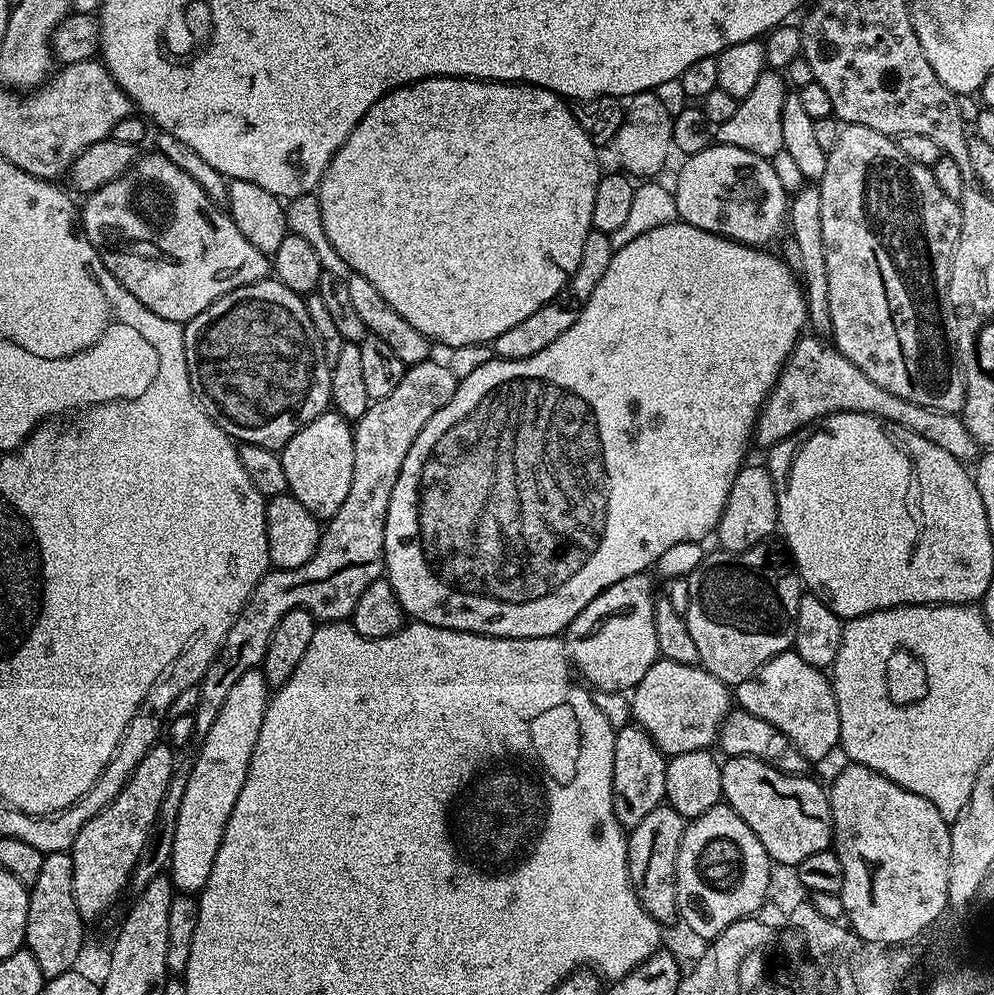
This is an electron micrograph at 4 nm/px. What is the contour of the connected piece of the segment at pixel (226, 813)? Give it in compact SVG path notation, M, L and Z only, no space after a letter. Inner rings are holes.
M263 671L242 674L242 678L230 686L230 694L226 694L222 714L218 714L214 726L210 726L208 733L199 741L200 753L192 764L192 772L187 773L186 794L182 794L182 806L174 826L174 850L167 867L177 893L199 893L206 886L206 878L210 878L210 866L214 866L220 836L226 830L226 822L230 822L230 810L234 810L238 794L242 794L242 782L246 782L250 758L266 722L265 717L260 715L267 708L269 711L268 692L270 685Z

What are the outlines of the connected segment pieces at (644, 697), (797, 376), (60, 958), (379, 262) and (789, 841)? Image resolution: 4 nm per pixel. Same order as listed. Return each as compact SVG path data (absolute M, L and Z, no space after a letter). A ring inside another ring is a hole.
M658 658L642 674L642 682L631 689L632 719L660 747L665 757L671 758L678 754L690 754L694 750L708 750L717 743L720 724L727 718L734 704L734 696L729 685L723 684L714 674L710 674L700 664L682 664Z
M811 334L801 335L796 341L776 385L766 398L764 409L756 419L755 447L771 450L775 444L795 437L799 428L807 429L834 412L861 412L889 420L926 438L926 442L934 442L934 446L942 446L946 454L961 462L975 461L978 456L976 440L957 413L918 406L916 402L906 402L904 398L882 390L882 386L870 382L870 378L866 378L866 374L862 374L862 370L858 370L858 366L854 366L854 362L850 362L850 358L842 355L827 339Z
M71 851L47 853L42 870L38 873L38 882L30 885L24 931L26 950L34 954L34 962L38 962L38 970L42 970L46 978L73 971L77 967L76 959L84 948L86 921L78 914L73 886L74 862Z
M432 76L429 80L415 80L413 84L403 84L400 88L393 88L385 96L378 98L378 102L374 102L374 106L370 106L370 110L366 110L366 114L358 122L358 126L354 126L350 138L346 138L346 142L334 154L330 166L326 166L326 174L320 179L318 189L322 206L322 226L326 226L326 238L330 238L330 246L334 246L334 250L338 250L342 262L346 262L349 270L355 275L368 279L378 289L378 294L382 294L382 298L386 298L386 302L390 302L390 306L394 306L394 310L398 310L398 314L402 314L402 318L406 318L406 322L410 322L410 326L414 326L414 330L422 330L422 334L437 345L448 344L449 349L471 344L491 345L492 341L498 338L498 334L503 334L505 330L518 326L518 322L530 318L530 314L534 314L534 310L538 310L543 304L548 304L568 285L568 279L572 277L574 270L578 270L578 262L582 262L582 245L586 243L586 234L593 231L594 193L598 190L598 182L602 175L600 160L596 155L598 155L597 146L594 142L590 142L586 130L582 130L573 105L556 92L539 88L536 84L473 80L458 76Z
M749 756L727 757L721 763L720 773L724 791L723 799L728 807L738 813L742 822L746 822L746 826L750 826L750 830L754 830L758 842L762 842L762 846L766 850L769 861L798 865L806 858L810 858L810 854L829 851L830 845L833 843L832 811L828 805L828 793L825 785L822 786L818 781L811 780L811 775L791 776L776 768L771 768L758 758Z

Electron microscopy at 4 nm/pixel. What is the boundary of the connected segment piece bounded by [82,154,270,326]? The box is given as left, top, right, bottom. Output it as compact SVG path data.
M141 155L114 182L106 182L106 186L87 193L88 201L82 204L82 227L106 270L118 278L123 288L130 290L146 310L154 310L158 318L183 326L218 298L265 279L270 272L270 260L258 246L246 242L227 211L215 212L211 197L194 178L170 162L170 158L153 155Z

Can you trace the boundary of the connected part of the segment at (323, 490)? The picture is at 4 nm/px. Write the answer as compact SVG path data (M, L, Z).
M329 410L314 418L314 422L302 426L302 430L298 430L298 434L294 434L294 438L290 438L290 442L279 449L282 470L286 470L288 492L298 498L298 502L302 502L302 506L306 506L306 510L310 510L310 514L314 514L321 522L327 522L334 514L338 514L338 506L342 506L342 502L346 502L346 494L350 494L350 478L354 478L353 431L353 425L342 413Z

